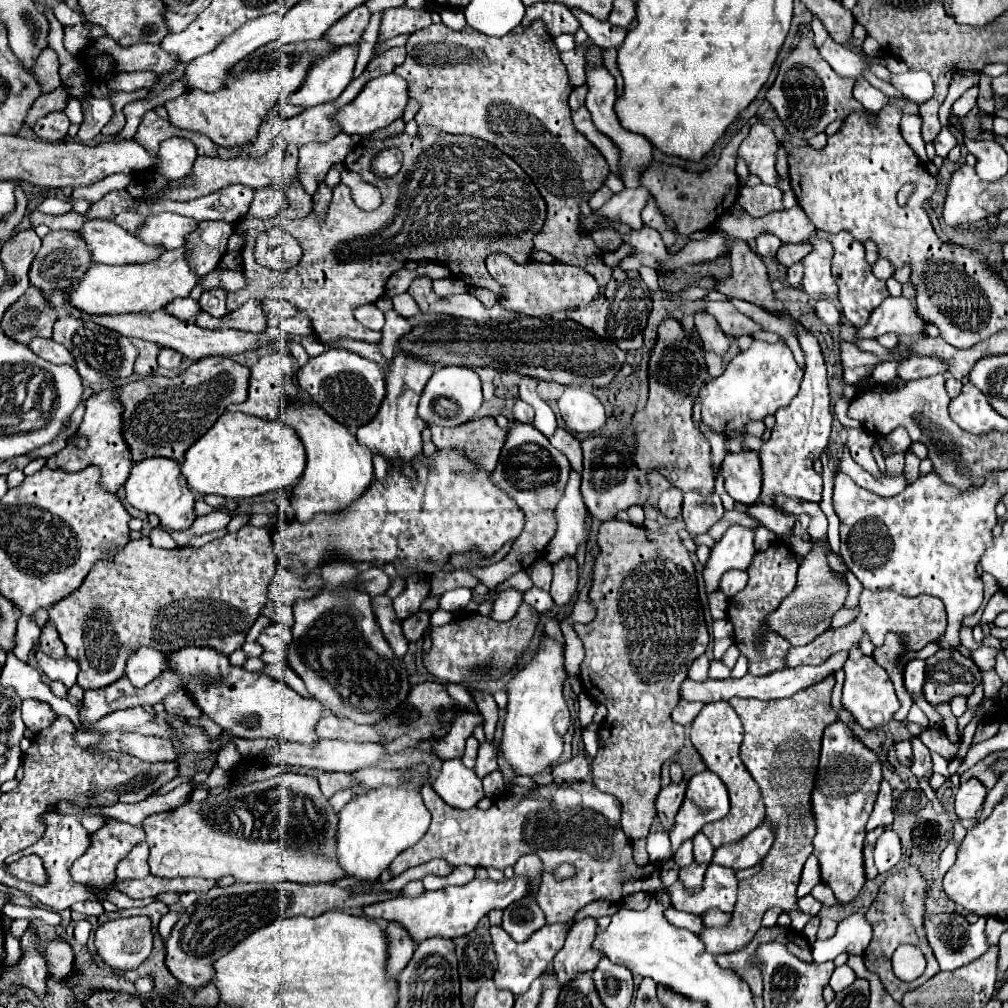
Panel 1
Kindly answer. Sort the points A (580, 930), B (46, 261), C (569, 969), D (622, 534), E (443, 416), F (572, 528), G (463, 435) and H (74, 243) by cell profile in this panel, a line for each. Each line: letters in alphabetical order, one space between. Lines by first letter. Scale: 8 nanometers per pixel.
A C
B H
D
E
F
G

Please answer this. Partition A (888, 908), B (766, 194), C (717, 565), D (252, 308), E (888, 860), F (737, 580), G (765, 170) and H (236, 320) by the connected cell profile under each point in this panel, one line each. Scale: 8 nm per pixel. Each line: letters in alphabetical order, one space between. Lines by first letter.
A
B
C
D H
E
F
G

